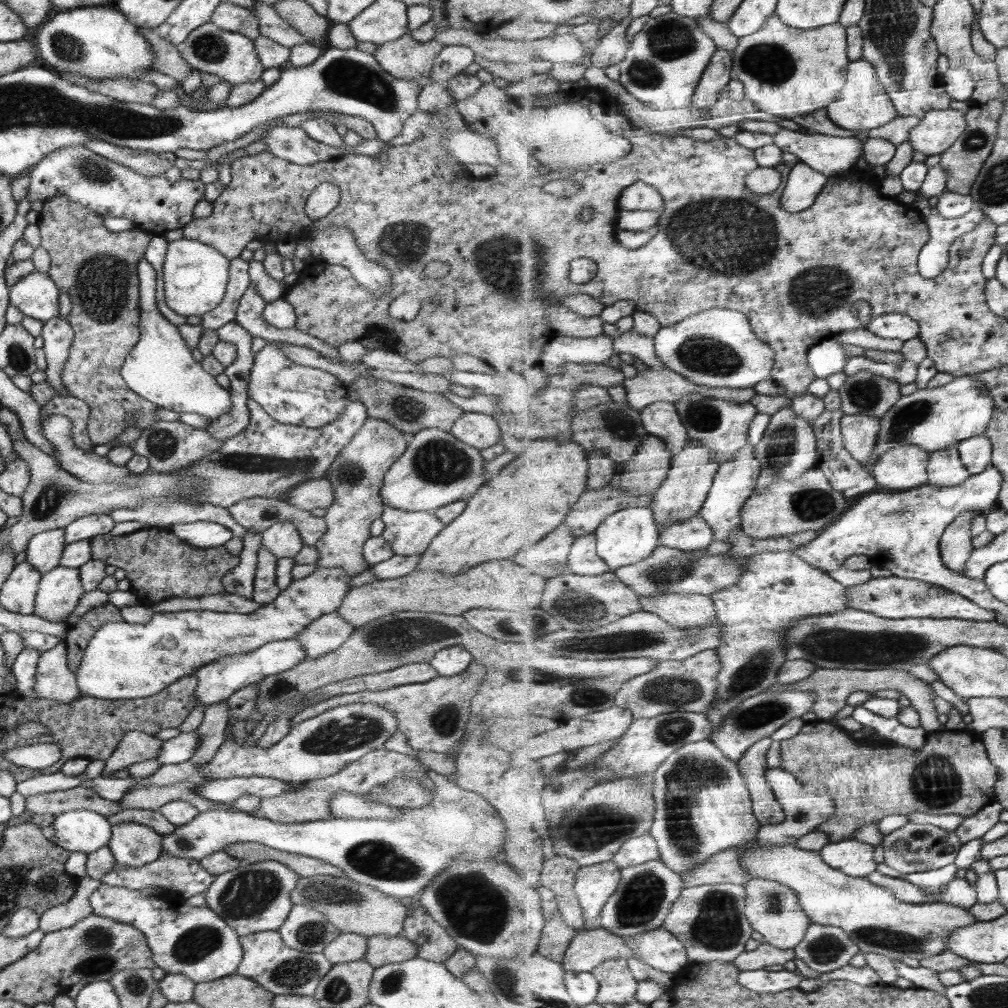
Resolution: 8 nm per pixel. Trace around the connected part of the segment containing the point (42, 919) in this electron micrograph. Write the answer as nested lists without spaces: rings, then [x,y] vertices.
[[[88,876],[80,877],[76,892],[64,904],[53,906],[39,915],[39,929],[44,934],[74,926],[82,918],[90,916],[92,907],[89,898],[92,892],[100,886],[101,880]]]

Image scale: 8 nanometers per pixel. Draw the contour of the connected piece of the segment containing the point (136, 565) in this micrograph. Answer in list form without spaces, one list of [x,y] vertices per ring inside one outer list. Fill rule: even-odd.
[[[148,526],[145,529],[122,536],[103,537],[98,535],[92,537],[91,555],[94,560],[124,570],[125,577],[130,580],[130,590],[141,603],[149,605],[172,597],[198,598],[209,594],[224,594],[226,590],[220,580],[240,562],[239,556],[228,553],[224,545],[214,548],[196,548],[172,534],[169,528],[155,526]]]

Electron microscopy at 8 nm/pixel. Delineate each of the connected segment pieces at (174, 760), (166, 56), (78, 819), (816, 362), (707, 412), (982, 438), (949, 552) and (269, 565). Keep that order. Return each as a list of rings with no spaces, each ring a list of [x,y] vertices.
[[[181,732],[170,740],[163,741],[156,759],[161,766],[166,764],[180,764],[191,759],[201,743],[199,732]]]
[[[140,28],[142,36],[150,43],[155,52],[152,68],[162,74],[168,73],[177,81],[183,81],[190,73],[191,66],[180,56],[177,45],[169,43],[165,38],[156,34],[155,29]]]
[[[78,809],[55,817],[52,829],[59,848],[70,853],[89,854],[109,844],[112,832],[106,816],[92,810]]]
[[[831,338],[810,350],[809,364],[820,378],[828,378],[838,372],[846,373],[846,366],[851,357],[848,356],[844,345],[848,343]]]
[[[696,393],[684,396],[678,402],[677,407],[688,432],[691,434],[691,440],[701,442],[712,449],[717,456],[716,460],[722,465],[736,460],[742,448],[750,443],[751,426],[755,422],[755,418],[761,413],[760,409],[751,402],[704,398],[702,394]]]
[[[984,433],[964,440],[958,445],[962,461],[970,473],[974,473],[974,475],[984,473],[993,465],[995,445],[990,435]]]
[[[968,511],[960,513],[960,516],[947,528],[941,550],[945,563],[956,572],[964,574],[972,553],[977,549],[973,534],[973,524],[977,512]]]
[[[264,545],[257,552],[256,574],[253,582],[252,601],[260,605],[272,603],[280,594],[276,584],[277,556],[274,556]]]

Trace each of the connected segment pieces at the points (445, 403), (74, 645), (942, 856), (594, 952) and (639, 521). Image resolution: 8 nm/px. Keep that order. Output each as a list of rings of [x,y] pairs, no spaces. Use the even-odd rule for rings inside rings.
[[[359,379],[354,380],[352,384],[345,384],[347,391],[356,393],[360,397],[360,402],[366,408],[369,417],[389,422],[403,433],[416,434],[426,428],[440,428],[450,432],[456,419],[460,418],[460,415],[463,413],[463,410],[458,408],[456,404],[450,402],[448,398],[444,398],[444,395],[436,392],[423,392],[379,379]]]
[[[112,604],[98,606],[80,614],[80,618],[76,624],[73,624],[66,633],[64,638],[67,648],[67,665],[74,673],[77,673],[85,653],[85,648],[88,646],[89,640],[93,634],[103,625],[108,622],[120,622],[120,609]]]
[[[910,822],[908,826],[888,835],[883,846],[886,863],[889,866],[900,870],[901,874],[915,874],[916,872],[940,870],[940,868],[946,868],[950,864],[957,863],[963,843],[956,832],[931,824]]]
[[[596,924],[594,927],[588,927],[587,930],[580,929],[580,933],[576,936],[575,942],[572,942],[567,957],[562,963],[567,971],[588,972],[598,968],[610,958],[626,958],[628,960],[630,958],[642,958],[648,964],[664,971],[670,976],[678,974],[680,969],[686,968],[692,962],[684,942],[680,941],[680,938],[677,938],[666,927],[637,934],[636,937],[624,937]]]
[[[628,506],[611,514],[595,533],[600,556],[614,571],[650,558],[656,549],[661,548],[662,532],[655,517],[655,510],[646,506]]]

